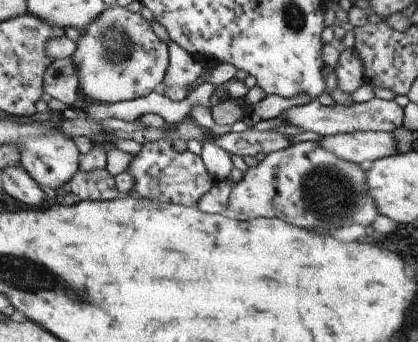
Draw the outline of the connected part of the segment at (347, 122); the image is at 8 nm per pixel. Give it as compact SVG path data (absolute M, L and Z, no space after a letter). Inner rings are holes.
M373 97L362 103L353 103L344 107L330 102L324 103L322 99L315 98L304 105L292 106L287 110L282 110L277 117L287 122L287 126L297 126L303 131L316 132L320 135L339 135L345 133L358 133L359 131L379 131L391 133L395 129L402 127L402 108L394 101L386 101Z

